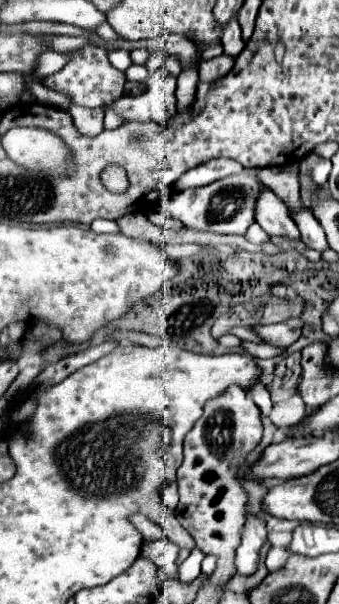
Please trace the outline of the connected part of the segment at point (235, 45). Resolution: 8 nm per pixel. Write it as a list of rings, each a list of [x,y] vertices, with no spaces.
[[[232,16],[228,20],[228,26],[224,26],[222,46],[224,46],[224,54],[230,54],[232,58],[236,58],[242,52],[242,48],[244,48],[242,30],[240,30],[240,22],[238,22],[236,16]]]

